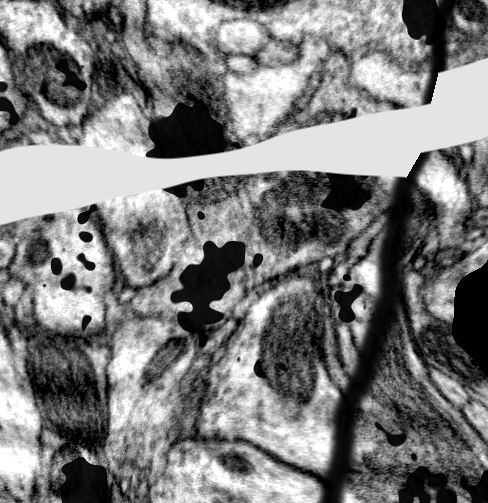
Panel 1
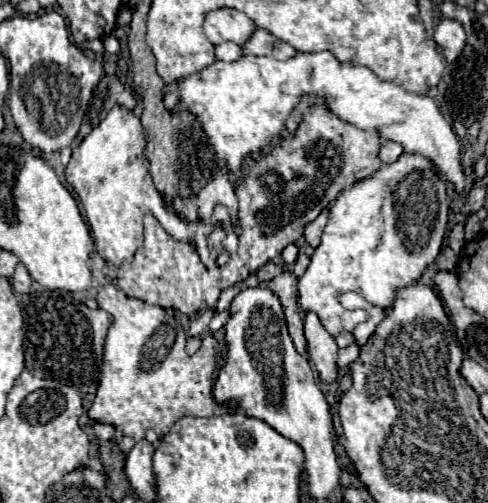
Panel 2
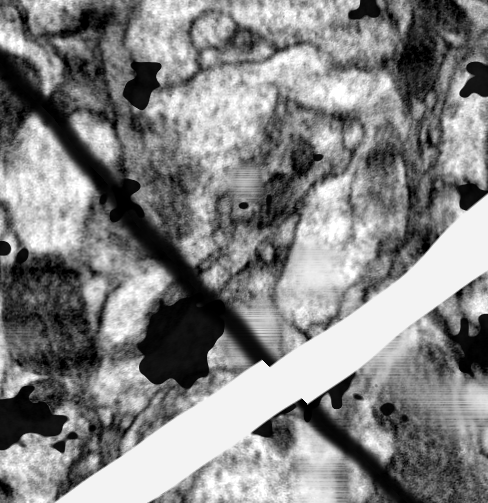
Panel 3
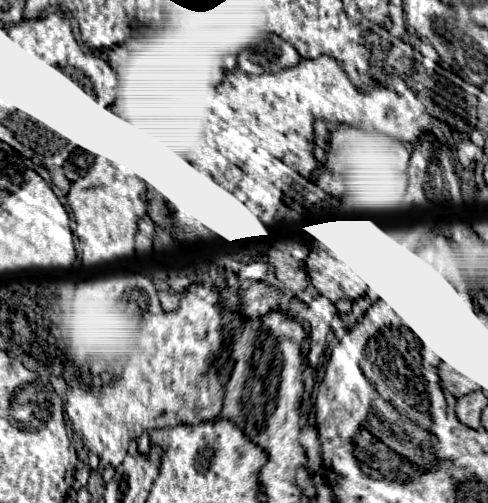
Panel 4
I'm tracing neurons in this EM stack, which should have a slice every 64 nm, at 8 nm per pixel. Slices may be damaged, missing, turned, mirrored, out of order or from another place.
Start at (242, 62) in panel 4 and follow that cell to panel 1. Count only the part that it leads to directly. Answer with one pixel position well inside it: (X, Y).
(278, 54)

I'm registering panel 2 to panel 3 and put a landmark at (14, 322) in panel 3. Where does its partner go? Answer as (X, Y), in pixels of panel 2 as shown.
(29, 333)

